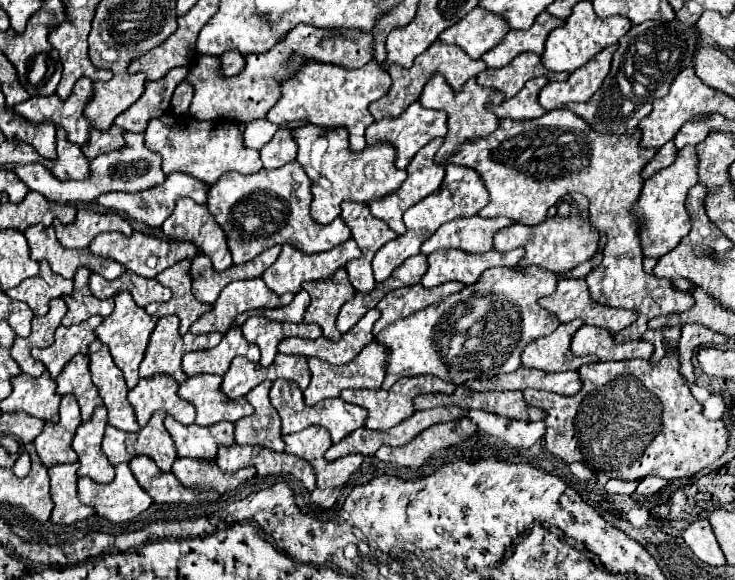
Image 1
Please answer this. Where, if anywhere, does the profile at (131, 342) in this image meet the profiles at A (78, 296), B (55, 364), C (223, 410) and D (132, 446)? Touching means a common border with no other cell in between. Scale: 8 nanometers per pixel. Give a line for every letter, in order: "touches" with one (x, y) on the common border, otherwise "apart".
A: touches (112, 310)
B: touches (95, 329)
C: apart
D: apart

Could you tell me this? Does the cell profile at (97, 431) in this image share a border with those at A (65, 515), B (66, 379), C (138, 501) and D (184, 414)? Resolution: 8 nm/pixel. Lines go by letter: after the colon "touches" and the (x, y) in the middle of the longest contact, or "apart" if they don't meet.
A: touches (77, 469)
B: touches (91, 413)
C: touches (100, 482)
D: apart

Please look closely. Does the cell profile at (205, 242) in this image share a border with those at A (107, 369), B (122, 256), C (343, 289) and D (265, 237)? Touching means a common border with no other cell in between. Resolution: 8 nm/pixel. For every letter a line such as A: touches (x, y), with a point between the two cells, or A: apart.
A: apart
B: touches (184, 241)
C: apart
D: touches (221, 230)

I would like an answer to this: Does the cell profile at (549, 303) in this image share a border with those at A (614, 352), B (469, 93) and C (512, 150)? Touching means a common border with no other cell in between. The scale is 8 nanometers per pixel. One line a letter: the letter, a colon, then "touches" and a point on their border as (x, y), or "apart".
A: touches (600, 327)
B: apart
C: touches (611, 306)

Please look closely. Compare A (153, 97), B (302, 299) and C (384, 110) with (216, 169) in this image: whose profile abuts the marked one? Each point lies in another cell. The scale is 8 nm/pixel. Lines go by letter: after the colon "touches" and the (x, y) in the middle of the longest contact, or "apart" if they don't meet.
A: touches (155, 117)
B: apart
C: apart

